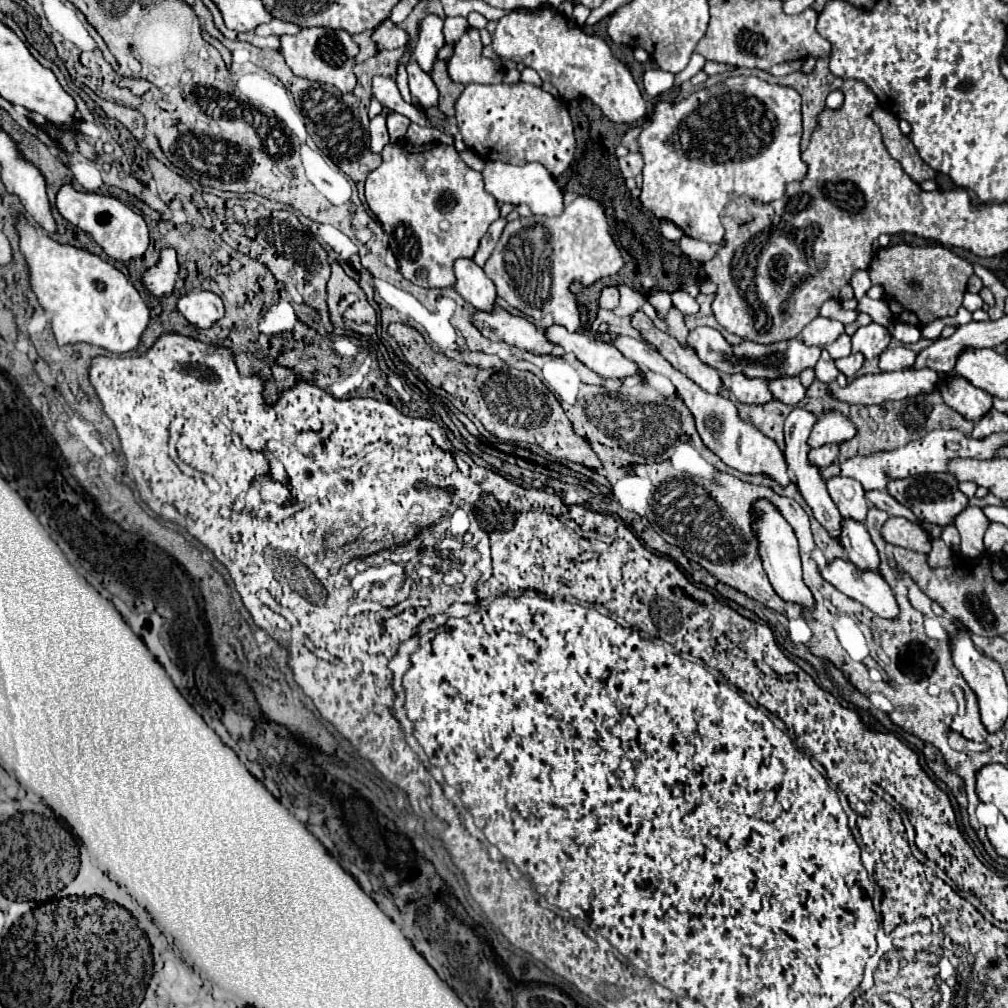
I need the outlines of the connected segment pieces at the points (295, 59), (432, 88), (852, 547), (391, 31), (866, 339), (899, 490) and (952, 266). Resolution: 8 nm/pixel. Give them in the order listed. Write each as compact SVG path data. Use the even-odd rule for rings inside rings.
M310 27L302 29L296 35L284 35L280 37L282 49L280 53L286 59L286 65L292 69L294 75L316 81L316 83L326 83L338 87L340 93L350 93L356 87L356 77L354 77L354 65L356 65L356 55L358 55L358 45L352 41L348 31L342 29L324 29L324 27Z
M410 61L408 67L408 83L410 83L410 93L420 101L422 109L430 109L438 105L438 89L428 73L424 73L416 61Z
M844 519L844 533L840 535L840 543L846 549L850 561L860 569L860 571L874 571L878 573L880 569L880 557L878 549L872 543L868 531L864 525L858 521L848 521Z
M386 19L386 21L374 31L372 39L374 39L374 43L376 43L380 49L400 49L400 47L408 45L410 35L408 35L402 27L398 27L398 25L394 25L390 19Z
M878 323L858 327L852 335L852 353L862 353L866 359L878 357L890 343L890 333Z
M950 473L916 475L900 481L890 481L888 493L902 505L908 505L908 509L912 509L916 517L930 525L950 525L954 523L956 515L960 515L968 507L968 497L958 489L958 481Z
M942 245L878 249L870 261L872 285L884 289L884 301L888 303L896 321L924 327L940 317L956 315L966 293L966 283L972 277L972 265Z

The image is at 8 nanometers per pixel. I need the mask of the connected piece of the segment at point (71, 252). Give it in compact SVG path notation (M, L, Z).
M24 217L18 219L16 227L20 233L20 251L30 267L32 289L44 311L52 317L58 345L88 343L114 355L138 349L150 321L150 309L126 275L98 255L52 241L46 231L32 227Z

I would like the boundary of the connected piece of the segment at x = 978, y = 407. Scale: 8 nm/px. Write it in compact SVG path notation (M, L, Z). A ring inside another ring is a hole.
M964 377L952 379L940 389L940 395L948 407L958 411L964 419L972 423L980 421L992 409L992 397L988 397L988 393L984 393L982 389L968 385Z

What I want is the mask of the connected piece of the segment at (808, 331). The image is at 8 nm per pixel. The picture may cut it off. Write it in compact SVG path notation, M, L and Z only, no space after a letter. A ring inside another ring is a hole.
M816 317L810 325L802 331L802 343L804 345L818 345L824 347L832 341L836 341L844 333L844 325L840 321L832 321L826 317Z

